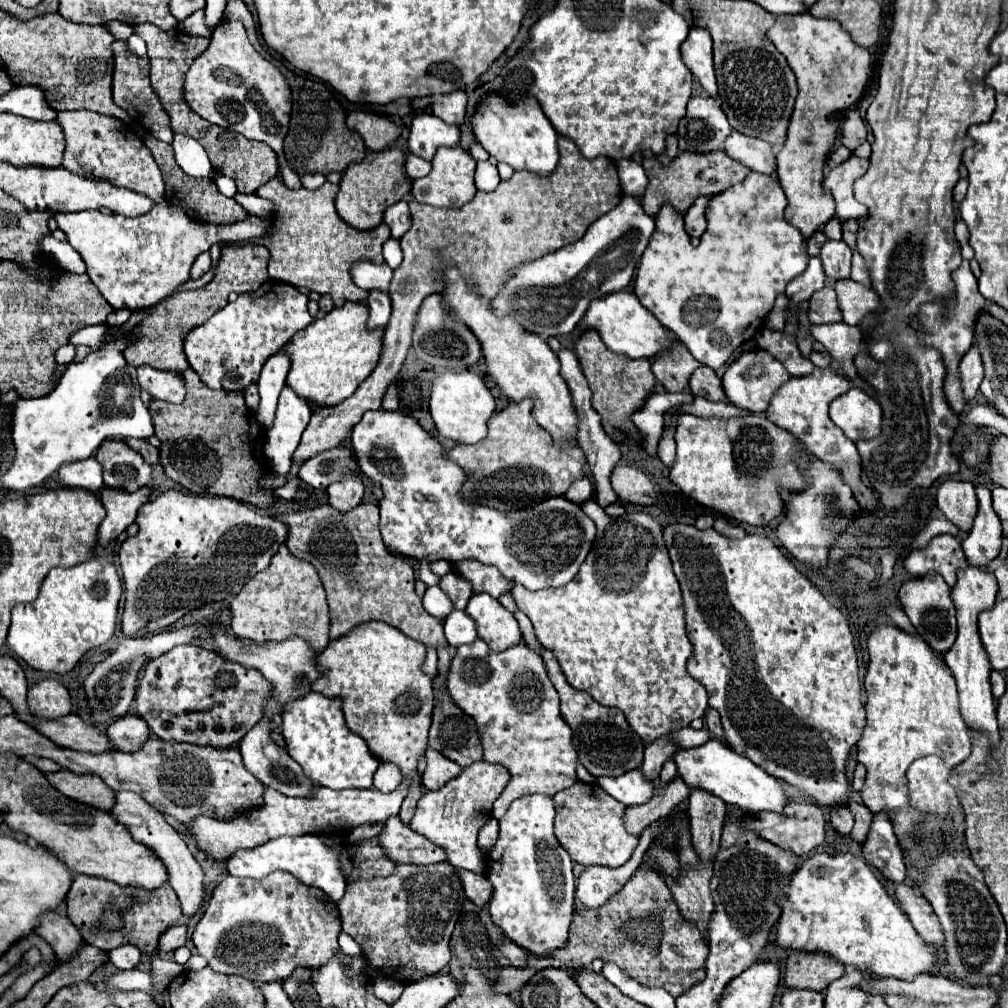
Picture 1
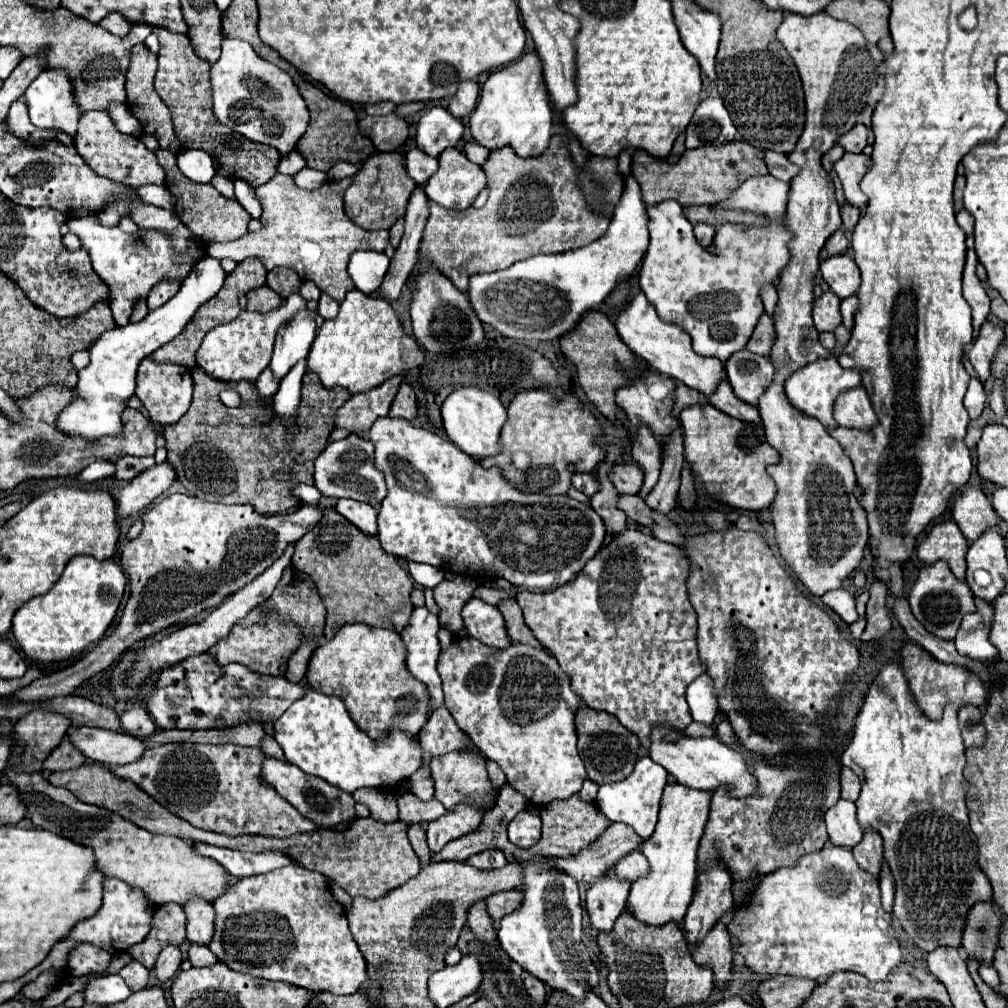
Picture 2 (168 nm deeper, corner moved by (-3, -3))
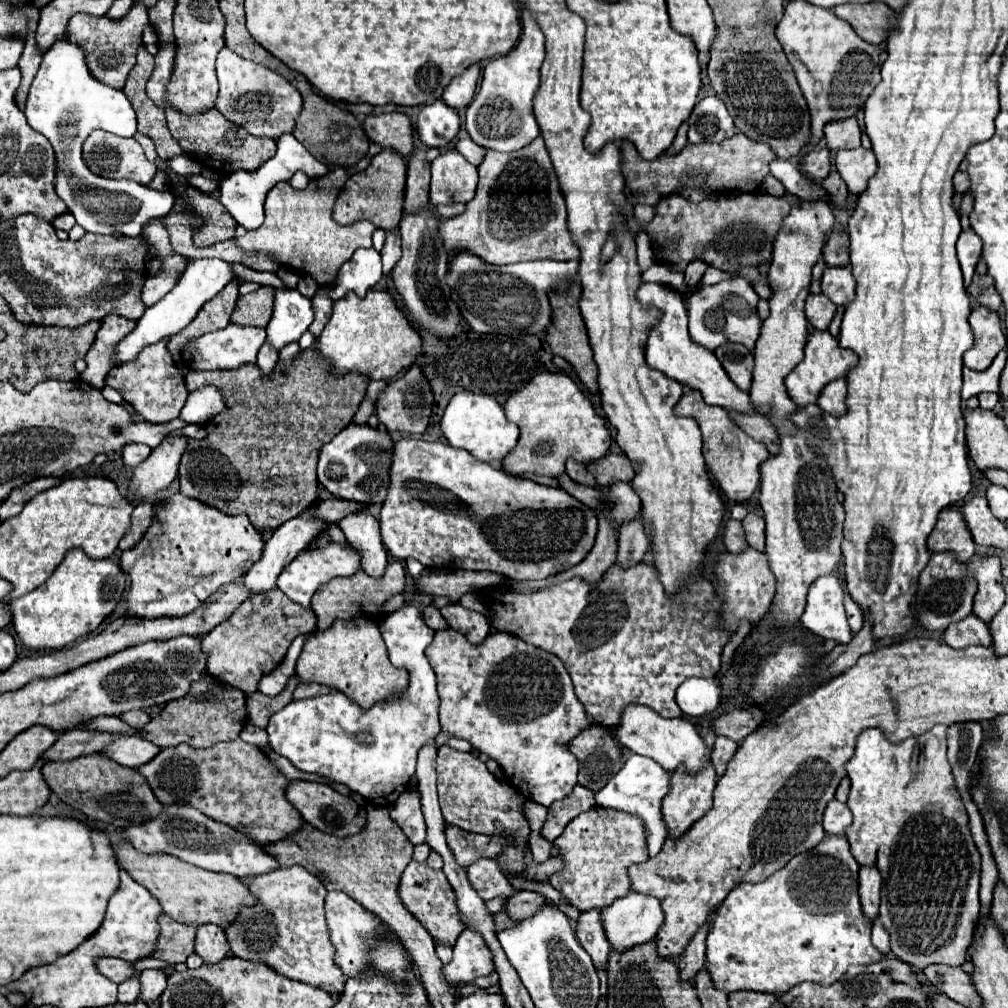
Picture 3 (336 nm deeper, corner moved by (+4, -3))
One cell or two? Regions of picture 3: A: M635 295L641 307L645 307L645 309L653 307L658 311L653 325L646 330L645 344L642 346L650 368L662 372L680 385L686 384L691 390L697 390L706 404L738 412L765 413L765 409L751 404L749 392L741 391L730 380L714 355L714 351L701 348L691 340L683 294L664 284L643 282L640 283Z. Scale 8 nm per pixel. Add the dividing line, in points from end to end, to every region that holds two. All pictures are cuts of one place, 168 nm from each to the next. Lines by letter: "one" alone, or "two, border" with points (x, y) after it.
A: one

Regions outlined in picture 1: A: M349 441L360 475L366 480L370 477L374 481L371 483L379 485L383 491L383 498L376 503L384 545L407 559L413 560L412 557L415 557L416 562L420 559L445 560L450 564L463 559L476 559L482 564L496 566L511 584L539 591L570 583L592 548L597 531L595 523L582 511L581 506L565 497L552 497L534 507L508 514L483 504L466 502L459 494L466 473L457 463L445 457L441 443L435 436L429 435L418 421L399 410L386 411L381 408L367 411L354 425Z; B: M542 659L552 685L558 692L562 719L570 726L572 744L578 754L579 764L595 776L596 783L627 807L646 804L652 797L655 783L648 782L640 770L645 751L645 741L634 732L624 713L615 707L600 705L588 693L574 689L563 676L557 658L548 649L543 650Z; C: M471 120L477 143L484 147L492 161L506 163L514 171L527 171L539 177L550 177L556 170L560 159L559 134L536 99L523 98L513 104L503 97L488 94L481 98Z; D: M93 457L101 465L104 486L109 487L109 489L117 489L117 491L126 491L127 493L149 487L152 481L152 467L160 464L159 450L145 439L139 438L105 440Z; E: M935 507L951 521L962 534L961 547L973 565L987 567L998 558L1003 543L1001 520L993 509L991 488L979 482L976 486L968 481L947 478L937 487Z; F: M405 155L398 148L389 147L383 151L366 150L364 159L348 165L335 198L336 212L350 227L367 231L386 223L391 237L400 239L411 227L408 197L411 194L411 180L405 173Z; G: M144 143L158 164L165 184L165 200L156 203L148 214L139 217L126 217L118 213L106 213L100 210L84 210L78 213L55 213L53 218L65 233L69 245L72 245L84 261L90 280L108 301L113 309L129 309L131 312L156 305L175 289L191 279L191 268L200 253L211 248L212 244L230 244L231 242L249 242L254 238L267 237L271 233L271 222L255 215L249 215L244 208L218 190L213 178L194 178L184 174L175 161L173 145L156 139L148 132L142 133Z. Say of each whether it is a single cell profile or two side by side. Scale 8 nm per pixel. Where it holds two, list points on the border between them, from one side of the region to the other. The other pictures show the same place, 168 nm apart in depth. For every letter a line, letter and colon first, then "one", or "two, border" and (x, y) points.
A: one
B: two, border (639, 768), (634, 768), (615, 776), (603, 775), (596, 779)
C: one
D: two, border (125, 442), (139, 454), (151, 467)
E: two, border (975, 486), (977, 510), (971, 528), (963, 535)
F: two, border (405, 199), (393, 202), (383, 212), (383, 221)
G: two, border (165, 200), (179, 206), (194, 220), (203, 223), (224, 225), (248, 215)

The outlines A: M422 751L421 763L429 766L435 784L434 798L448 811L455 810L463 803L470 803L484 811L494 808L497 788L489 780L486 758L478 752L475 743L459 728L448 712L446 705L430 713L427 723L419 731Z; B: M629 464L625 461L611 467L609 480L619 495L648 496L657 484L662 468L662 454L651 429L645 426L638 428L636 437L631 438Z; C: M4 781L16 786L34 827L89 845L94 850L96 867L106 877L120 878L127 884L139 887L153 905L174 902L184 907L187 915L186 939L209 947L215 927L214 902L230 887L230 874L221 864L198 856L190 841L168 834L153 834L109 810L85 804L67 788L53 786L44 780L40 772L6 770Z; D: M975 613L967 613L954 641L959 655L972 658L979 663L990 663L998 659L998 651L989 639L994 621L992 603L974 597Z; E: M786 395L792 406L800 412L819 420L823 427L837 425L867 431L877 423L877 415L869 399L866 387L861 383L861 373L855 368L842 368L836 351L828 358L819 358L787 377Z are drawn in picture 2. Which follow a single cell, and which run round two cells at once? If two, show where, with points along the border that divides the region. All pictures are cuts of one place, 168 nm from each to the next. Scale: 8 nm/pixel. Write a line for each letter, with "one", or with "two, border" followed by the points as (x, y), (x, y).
A: two, border (477, 752), (469, 749), (453, 750), (436, 755), (429, 765)
B: two, border (630, 459), (639, 466), (643, 473), (641, 487), (635, 494)
C: two, border (213, 905), (195, 895), (184, 906)
D: one
E: two, border (861, 385), (859, 384), (842, 391), (834, 399), (831, 413), (834, 421), (838, 424)

